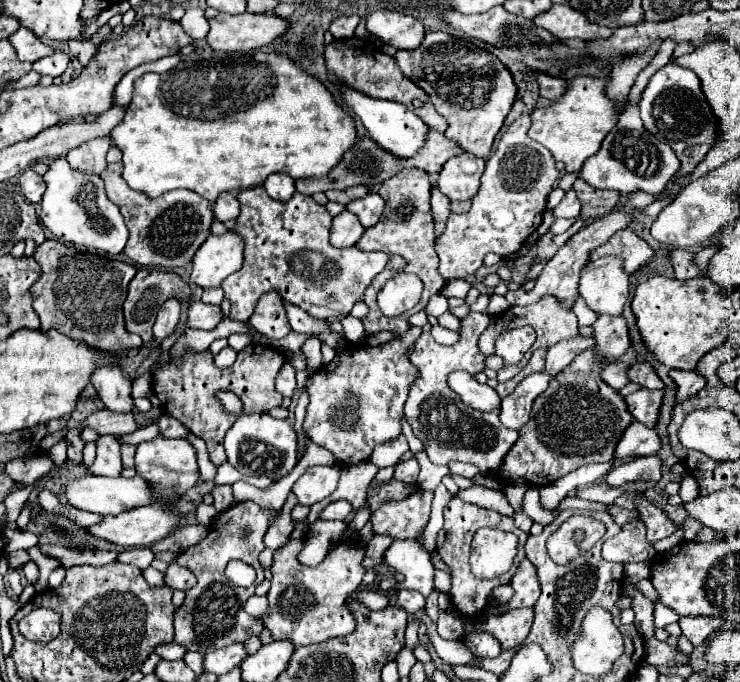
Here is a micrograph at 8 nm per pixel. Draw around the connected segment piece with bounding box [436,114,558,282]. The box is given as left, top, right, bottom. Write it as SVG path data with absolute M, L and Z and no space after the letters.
M522 114L510 124L496 152L486 160L480 190L472 198L472 208L464 214L450 214L446 230L436 238L440 258L438 272L446 282L472 276L488 252L500 256L518 252L528 236L542 224L548 194L558 180L558 168L550 150L528 136L530 124L530 114Z

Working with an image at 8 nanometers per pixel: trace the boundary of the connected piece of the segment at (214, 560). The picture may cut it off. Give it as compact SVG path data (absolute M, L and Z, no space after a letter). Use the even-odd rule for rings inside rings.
M246 500L238 502L234 508L220 512L218 520L210 526L210 534L196 546L188 548L178 556L180 566L188 566L192 574L196 574L198 584L186 592L184 604L174 614L174 642L186 646L188 650L206 654L210 650L226 648L234 642L244 642L250 636L258 636L262 632L260 624L256 624L256 618L248 616L244 610L246 600L254 594L256 582L264 580L264 568L258 560L258 554L266 548L262 542L264 532L270 526L270 520L274 516L274 510L260 508L256 502ZM244 530L250 530L248 538L244 538ZM230 560L244 560L250 562L250 566L256 570L256 582L250 588L240 588L228 582L224 576L224 568Z

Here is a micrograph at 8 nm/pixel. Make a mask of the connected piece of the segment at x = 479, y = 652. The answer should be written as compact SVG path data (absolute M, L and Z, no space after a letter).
M472 632L472 634L468 634L466 646L470 648L470 652L474 656L480 656L480 658L496 658L500 654L498 640L488 632Z

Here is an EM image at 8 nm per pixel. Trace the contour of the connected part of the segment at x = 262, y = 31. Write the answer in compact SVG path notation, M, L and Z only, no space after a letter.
M218 14L208 20L210 32L206 42L212 50L220 52L246 52L270 44L286 32L288 22L274 14Z

